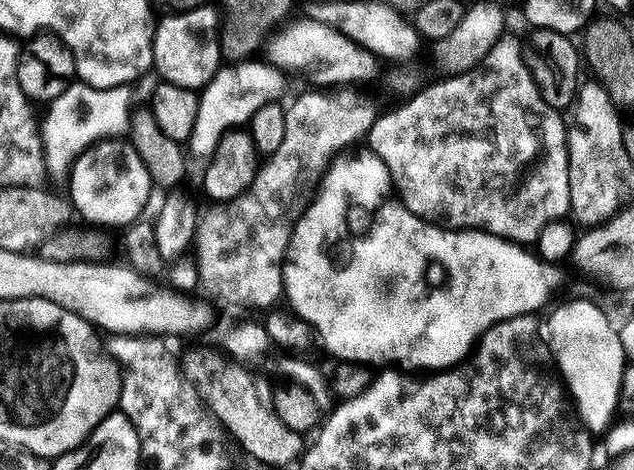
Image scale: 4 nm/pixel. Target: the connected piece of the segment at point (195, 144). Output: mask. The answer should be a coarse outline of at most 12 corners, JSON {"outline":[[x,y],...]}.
{"outline":[[226,63],[200,89],[188,151],[212,156],[221,135],[284,101],[286,73]]}

